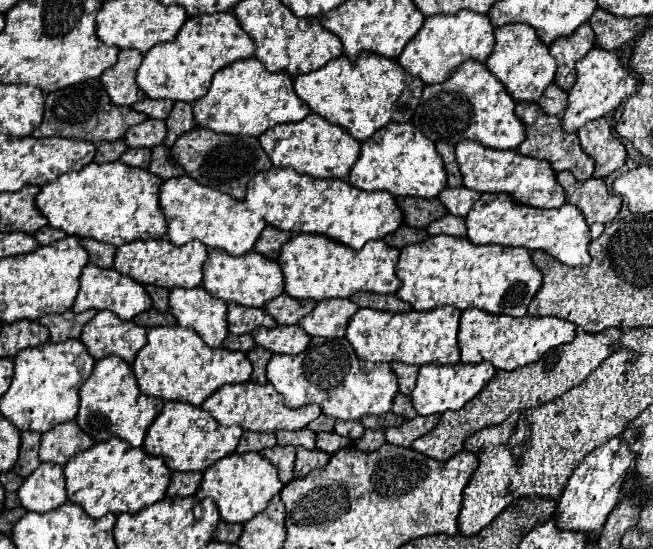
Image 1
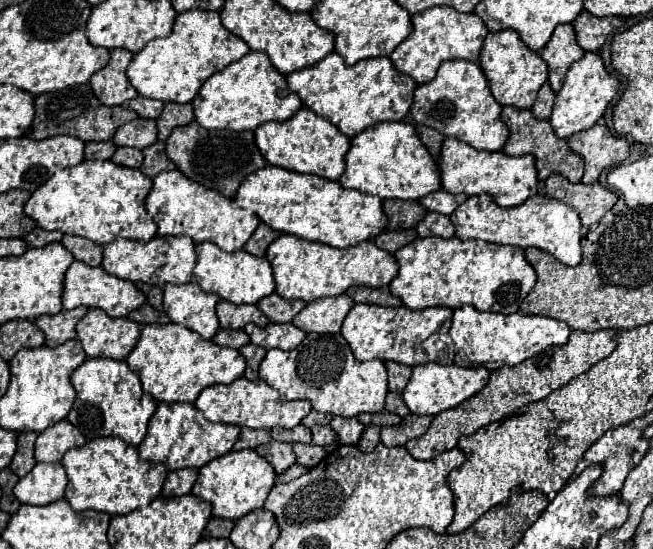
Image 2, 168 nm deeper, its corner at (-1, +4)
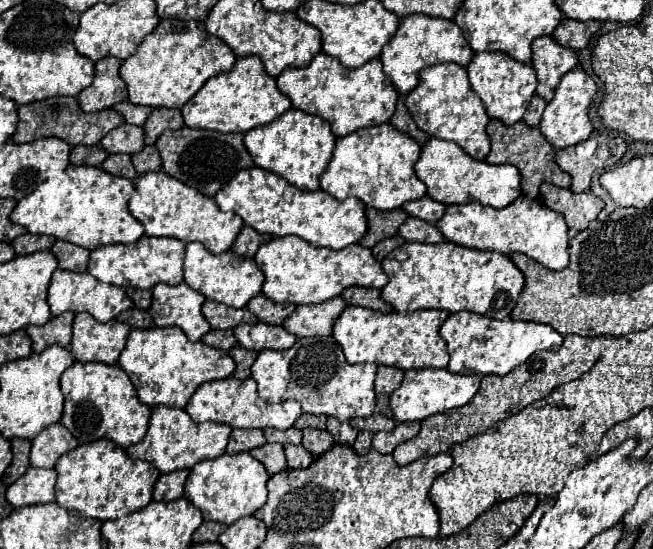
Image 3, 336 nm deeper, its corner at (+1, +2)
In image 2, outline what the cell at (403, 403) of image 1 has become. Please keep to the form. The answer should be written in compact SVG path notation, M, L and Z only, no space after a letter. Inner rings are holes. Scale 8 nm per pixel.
M388 392L388 396L386 396L386 410L390 410L390 412L394 412L394 414L398 414L398 416L404 418L404 416L410 414L410 410L406 408L406 404L402 404L400 398L402 398L400 394Z

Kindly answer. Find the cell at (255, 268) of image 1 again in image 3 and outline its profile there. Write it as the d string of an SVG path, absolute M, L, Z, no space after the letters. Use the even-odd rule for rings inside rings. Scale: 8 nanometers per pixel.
M192 242L192 244L186 244L184 282L190 288L202 292L208 300L224 298L224 300L216 300L216 302L226 302L232 308L244 308L256 294L262 292L264 274L256 266L256 262L250 258L240 258L238 254L232 254L232 252L212 254L210 250L204 248L204 244ZM226 298L230 298L230 300L226 300ZM232 298L236 298L236 300L232 300Z

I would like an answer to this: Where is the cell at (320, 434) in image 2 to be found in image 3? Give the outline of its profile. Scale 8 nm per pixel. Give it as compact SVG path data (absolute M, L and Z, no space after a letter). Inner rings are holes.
M304 428L304 438L302 438L302 446L308 448L314 456L324 454L326 450L330 450L334 446L334 438L328 430L314 430L314 428Z

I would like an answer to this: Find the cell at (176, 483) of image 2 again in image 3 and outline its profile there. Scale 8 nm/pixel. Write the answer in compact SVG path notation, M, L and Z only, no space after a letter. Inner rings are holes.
M176 470L172 474L162 474L154 486L154 500L176 500L184 494L184 484L188 478L188 470Z

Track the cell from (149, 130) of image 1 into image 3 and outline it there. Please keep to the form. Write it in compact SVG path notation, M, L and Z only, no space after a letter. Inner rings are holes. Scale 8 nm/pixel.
M120 124L118 128L110 130L100 146L108 154L134 154L144 148L144 128L142 126L132 126L132 124Z

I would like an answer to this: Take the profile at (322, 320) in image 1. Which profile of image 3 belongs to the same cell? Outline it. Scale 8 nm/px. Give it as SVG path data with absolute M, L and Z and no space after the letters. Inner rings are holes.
M336 296L322 304L296 306L296 310L282 324L294 336L330 336L334 322L346 308L346 302Z

